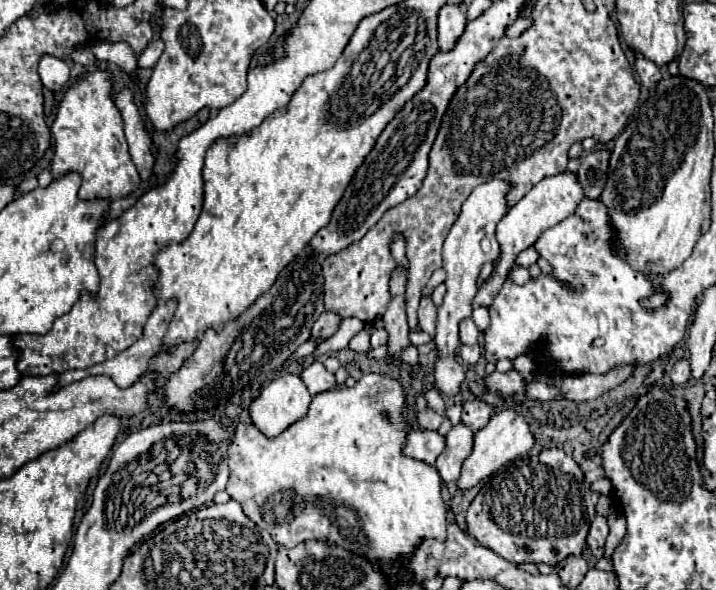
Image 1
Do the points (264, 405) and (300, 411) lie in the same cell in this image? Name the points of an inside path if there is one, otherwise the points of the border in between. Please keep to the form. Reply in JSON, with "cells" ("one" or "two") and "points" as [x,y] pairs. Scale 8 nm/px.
{"cells":"one","points":[[266,403]]}

